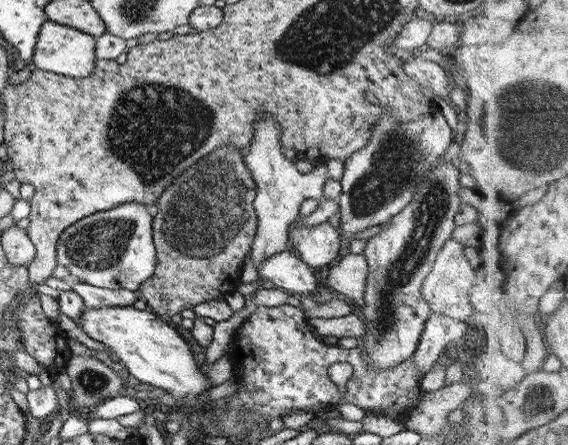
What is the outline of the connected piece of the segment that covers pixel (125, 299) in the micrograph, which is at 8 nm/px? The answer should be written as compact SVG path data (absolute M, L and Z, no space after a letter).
M70 280L71 290L83 301L86 309L106 309L106 307L132 306L137 299L134 292L125 289L104 289L87 283Z

